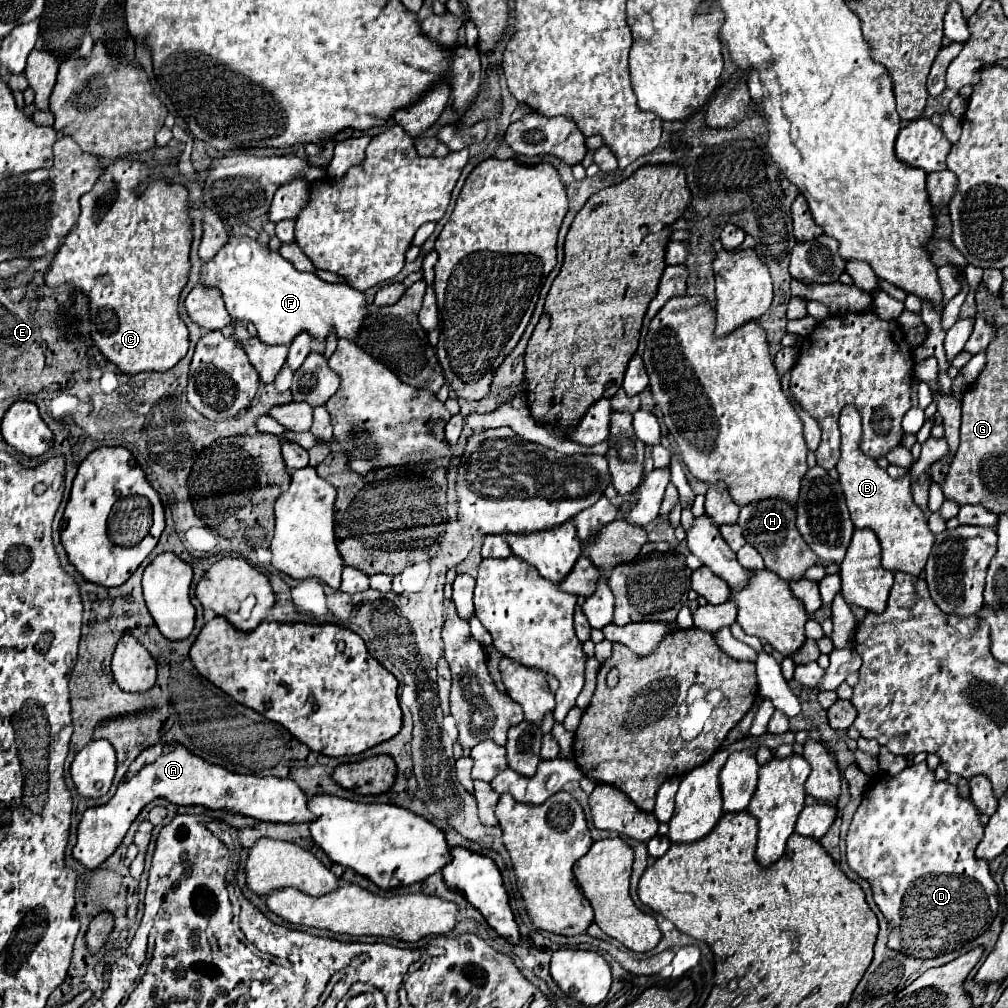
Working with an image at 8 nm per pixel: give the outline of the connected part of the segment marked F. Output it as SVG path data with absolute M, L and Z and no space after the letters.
M231 235L225 249L205 263L203 273L203 283L223 293L231 317L255 323L265 345L289 345L303 331L323 343L329 333L335 333L337 339L355 339L369 315L361 291L345 283L325 283L313 273L301 273L279 253L271 253L269 247L245 235Z

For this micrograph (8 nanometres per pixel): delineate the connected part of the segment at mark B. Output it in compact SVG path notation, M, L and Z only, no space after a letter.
M853 405L843 407L839 417L839 427L841 427L841 457L837 463L837 471L855 529L867 527L875 531L883 549L881 563L885 569L919 575L925 569L935 537L927 525L925 513L921 513L921 509L915 505L911 497L909 473L901 479L891 479L887 471L875 463L875 459L867 457L859 449L861 417Z

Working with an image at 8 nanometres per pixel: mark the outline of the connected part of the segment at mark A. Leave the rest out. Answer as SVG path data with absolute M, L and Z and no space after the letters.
M153 745L133 761L109 803L91 807L83 813L77 829L77 845L73 849L73 857L87 869L97 869L123 841L141 809L157 797L163 797L173 805L201 805L213 811L239 813L269 823L299 825L313 819L305 793L301 793L293 781L277 777L237 775L223 769L221 765L203 761L201 757L189 753L183 745Z

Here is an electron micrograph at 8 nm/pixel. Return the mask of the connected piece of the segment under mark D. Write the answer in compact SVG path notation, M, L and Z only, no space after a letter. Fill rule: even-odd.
M927 763L909 765L899 775L877 777L871 781L867 793L863 795L863 803L859 805L859 809L851 821L849 833L847 833L847 863L861 879L867 879L873 889L873 901L877 903L877 907L881 909L881 913L885 915L885 919L889 923L889 943L887 943L889 949L895 949L899 953L905 953L905 955L917 957L917 959L933 959L943 953L961 949L965 943L973 941L975 937L983 935L989 929L989 925L993 923L993 919L997 915L999 891L997 891L997 885L989 873L987 861L975 857L975 849L977 849L981 837L983 837L983 825L979 821L979 811L975 809L975 805L969 799L961 799L957 795L955 785L949 785L947 781L935 781L935 773L927 769Z

